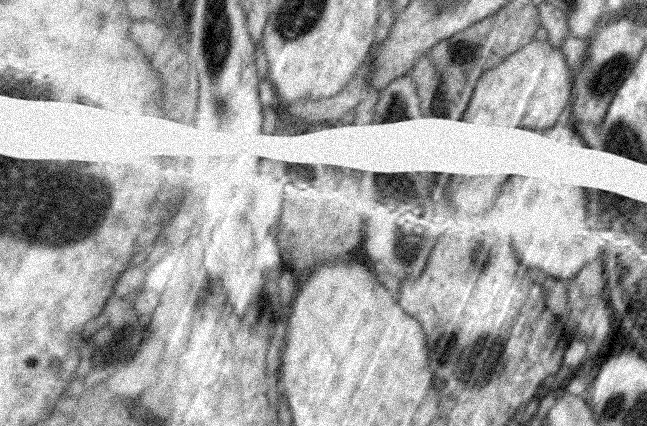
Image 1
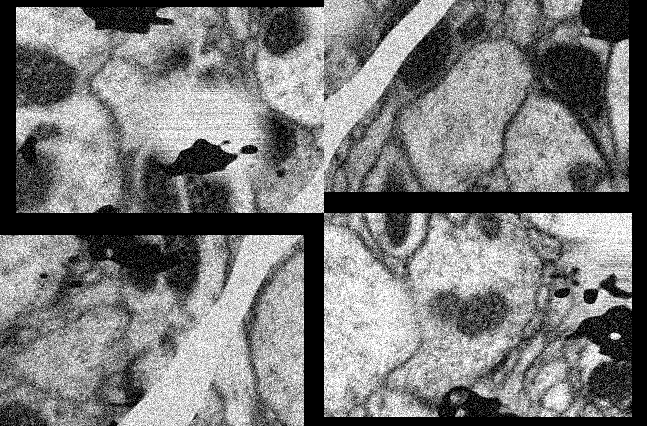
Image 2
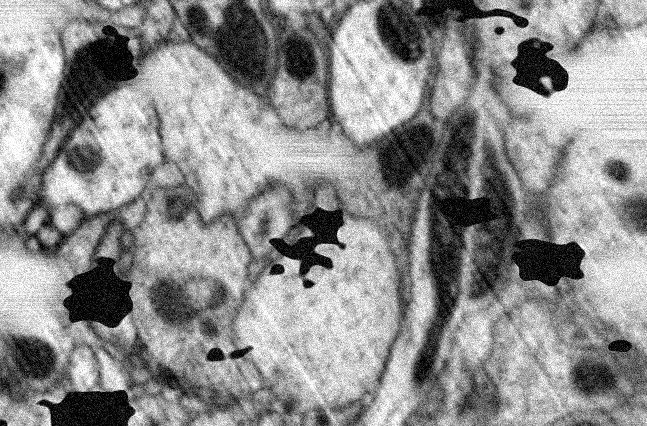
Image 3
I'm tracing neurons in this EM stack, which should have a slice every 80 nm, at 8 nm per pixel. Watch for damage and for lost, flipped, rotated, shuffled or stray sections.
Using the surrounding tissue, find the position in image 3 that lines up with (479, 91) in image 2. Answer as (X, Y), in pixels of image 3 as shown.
(187, 89)

